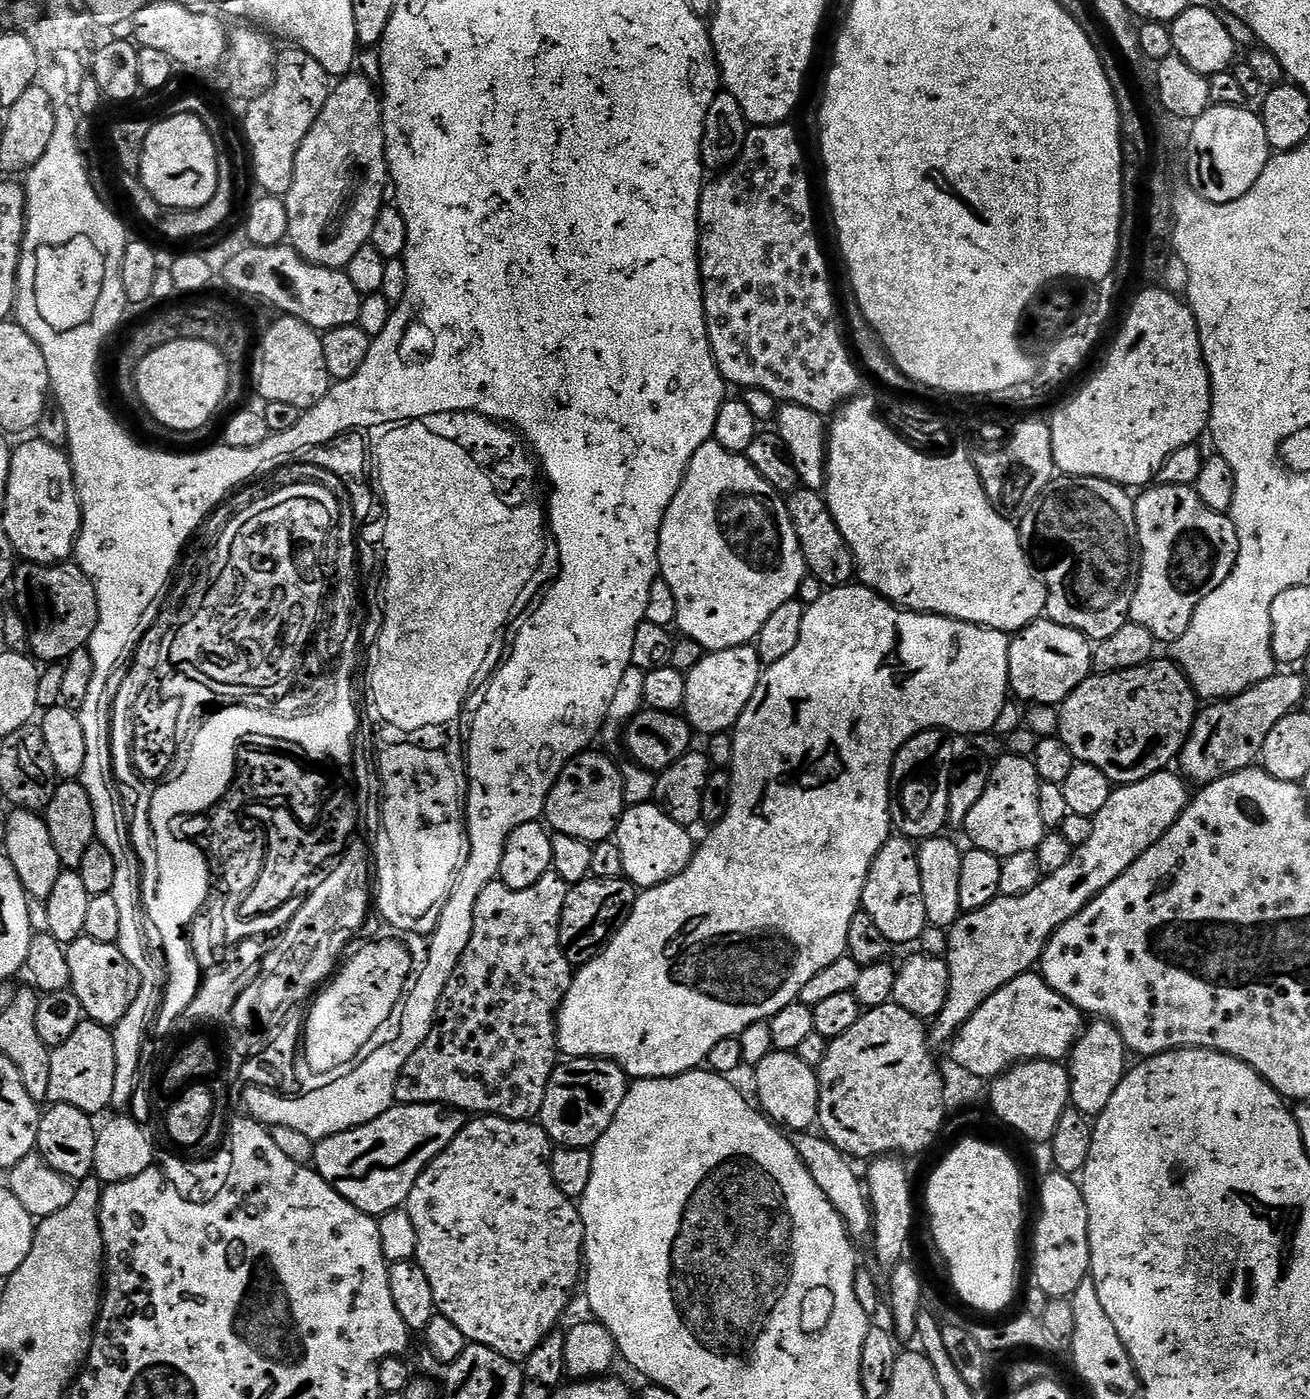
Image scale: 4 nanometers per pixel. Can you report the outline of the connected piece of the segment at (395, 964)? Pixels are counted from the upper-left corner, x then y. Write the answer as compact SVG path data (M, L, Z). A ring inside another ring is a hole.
M396 940L368 944L358 949L345 964L343 961L330 983L319 989L307 1009L308 1021L302 1033L302 1060L304 1056L309 1070L323 1078L327 1069L344 1063L353 1053L360 1055L374 1030L383 1029L391 1016L393 1019L413 972L411 954Z

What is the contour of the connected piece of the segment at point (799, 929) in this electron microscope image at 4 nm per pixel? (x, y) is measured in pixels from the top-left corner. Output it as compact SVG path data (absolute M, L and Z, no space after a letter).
M859 582L841 584L839 588L829 588L822 594L822 598L818 598L818 602L807 605L802 618L802 634L798 638L798 646L794 646L794 650L790 650L790 654L786 654L786 658L767 665L761 671L760 681L746 706L746 710L742 710L742 714L737 718L734 725L732 762L730 765L732 797L730 798L730 806L726 810L726 818L722 818L715 824L709 831L712 833L701 844L699 841L698 847L693 851L692 861L688 863L682 874L670 878L664 884L643 889L637 895L634 910L630 914L630 918L626 918L626 922L620 927L616 937L608 943L607 948L600 955L595 956L589 964L583 965L573 975L570 990L564 1001L560 1003L560 1010L556 1014L556 1042L559 1051L568 1058L594 1056L605 1060L613 1060L615 1064L619 1064L628 1073L629 1077L642 1080L661 1080L663 1076L677 1076L683 1072L699 1069L707 1061L710 1050L714 1050L714 1045L717 1042L722 1042L722 1038L739 1037L740 1033L746 1030L746 1026L757 1024L759 1020L769 1021L774 1014L778 1014L778 1010L797 1003L802 986L806 986L806 982L810 982L810 978L814 978L814 974L818 974L818 970L826 970L826 966L830 966L830 962L838 962L838 958L842 958L847 953L846 934L850 934L850 918L854 918L854 914L861 911L868 871L874 862L874 858L880 853L882 846L894 832L892 822L894 797L890 785L892 783L892 764L896 761L896 755L902 750L902 746L907 740L914 738L919 732L947 730L952 734L957 734L956 732L970 732L969 734L991 733L998 722L998 714L1002 714L1002 706L1009 703L1010 700L1010 685L1008 682L1009 643L1010 636L1007 632L999 632L993 628L983 628L977 624L967 624L961 620L952 620L949 616L934 616L927 612L909 612L893 604L885 596L879 596L873 588L866 588Z

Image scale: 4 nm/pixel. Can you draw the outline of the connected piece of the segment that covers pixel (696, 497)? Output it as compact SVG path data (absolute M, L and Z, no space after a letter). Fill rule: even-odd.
M715 442L703 444L698 450L698 454L694 454L690 466L684 472L682 486L678 490L678 494L674 494L660 527L660 576L668 583L670 590L674 590L675 627L681 628L684 631L681 633L687 639L698 642L708 652L721 652L727 648L743 648L751 645L755 641L756 635L762 630L762 626L766 626L766 618L770 618L770 614L774 614L774 610L778 610L778 606L799 597L805 575L804 555L800 549L798 534L794 534L794 526L790 522L785 497L776 492L774 486L770 486L770 482L766 482L766 478L762 478L762 474L758 474L758 470L754 470L754 466L750 466L747 455L726 450L721 444Z

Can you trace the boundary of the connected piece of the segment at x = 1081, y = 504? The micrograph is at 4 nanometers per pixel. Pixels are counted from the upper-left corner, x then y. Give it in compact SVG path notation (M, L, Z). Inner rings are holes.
M1061 475L1059 478L1053 479L1048 489L1030 505L1023 516L1019 517L1018 531L1024 551L1028 554L1028 559L1038 569L1039 575L1043 579L1044 587L1048 589L1047 619L1058 622L1058 626L1070 626L1070 630L1078 630L1093 642L1110 638L1110 634L1122 630L1122 626L1129 623L1130 602L1134 602L1134 594L1140 581L1140 557L1136 539L1136 505L1129 489L1109 480L1094 478L1093 476Z

